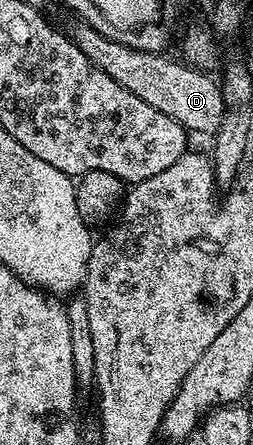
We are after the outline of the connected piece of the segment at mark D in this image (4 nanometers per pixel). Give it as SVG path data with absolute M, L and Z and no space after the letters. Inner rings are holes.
M82 19L75 20L76 22L69 28L70 39L84 54L85 57L94 67L103 69L112 80L115 80L119 85L123 85L128 92L134 93L140 100L147 102L152 108L159 109L161 113L166 113L167 116L179 121L184 125L186 130L190 132L197 131L199 133L214 134L222 123L225 116L225 102L220 84L213 78L208 76L208 72L195 68L186 62L181 63L165 57L163 53L151 52L143 50L135 50L133 47L125 46L121 42L116 42L114 39L105 38L92 25Z

